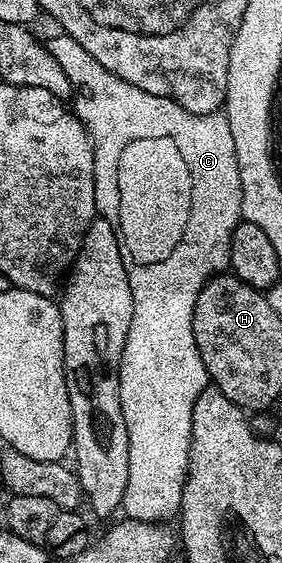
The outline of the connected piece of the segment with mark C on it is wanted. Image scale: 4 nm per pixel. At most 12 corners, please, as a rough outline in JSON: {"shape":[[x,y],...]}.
{"shape":[[48,42],[124,242],[125,517],[182,508],[208,387],[196,296],[230,264],[225,113]]}

